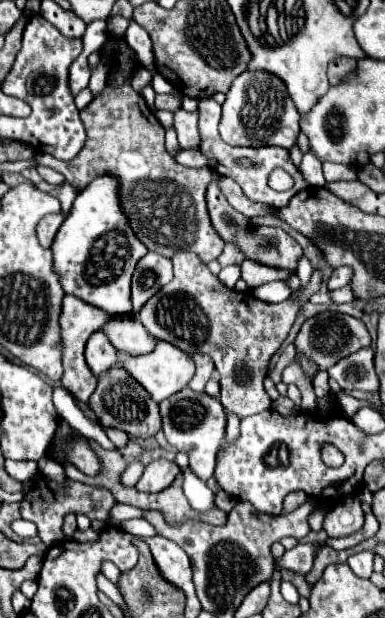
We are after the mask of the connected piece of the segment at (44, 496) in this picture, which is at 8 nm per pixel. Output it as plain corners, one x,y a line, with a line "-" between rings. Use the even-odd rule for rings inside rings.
41,477
37,481
37,485
31,489
31,493
21,501
21,515
23,515
23,519
37,525
37,535
45,545
55,545
55,543
63,541
61,525
63,525
63,517
67,513
83,513
91,521
109,523
109,513
115,507
115,503
117,503
115,497
105,489
81,485
77,481
67,481
67,489
63,489
57,483

